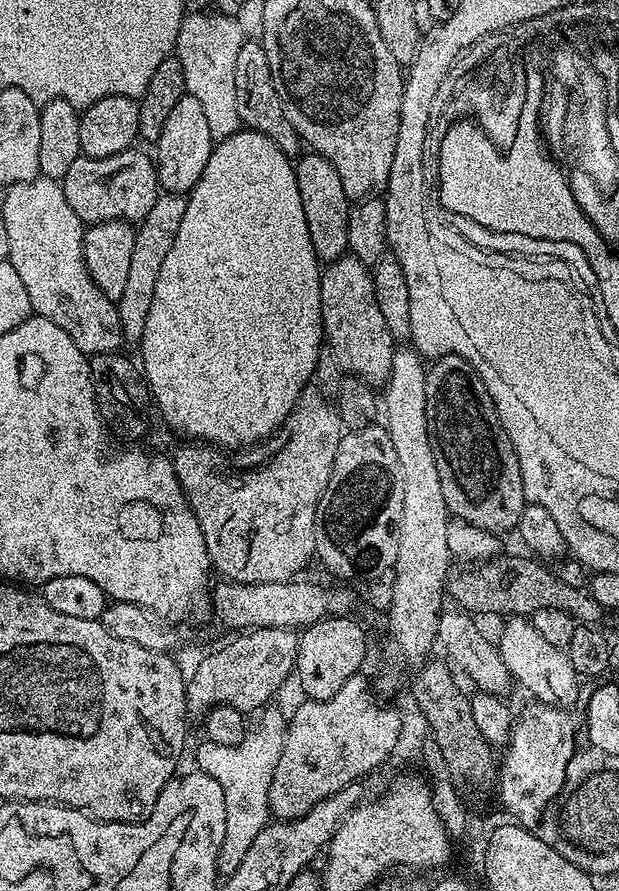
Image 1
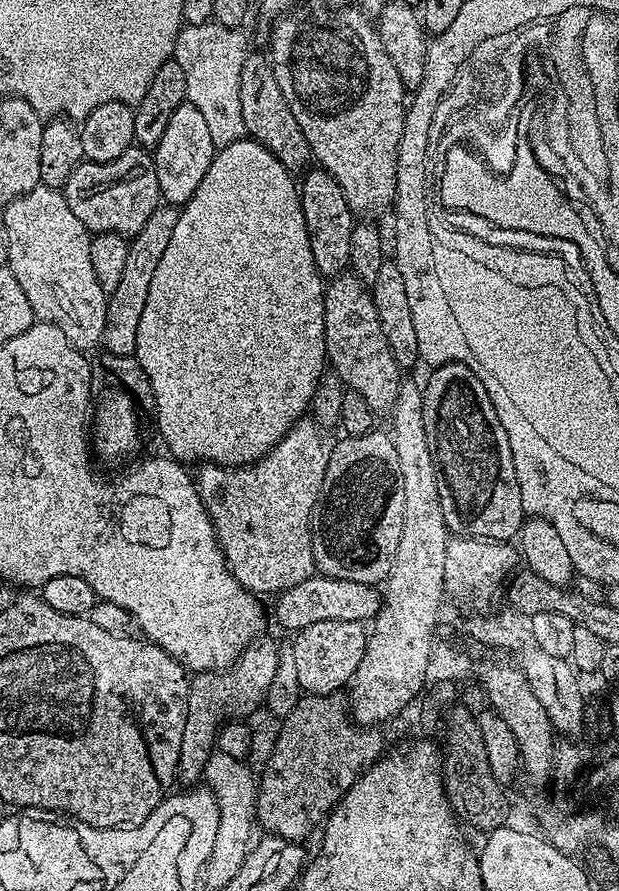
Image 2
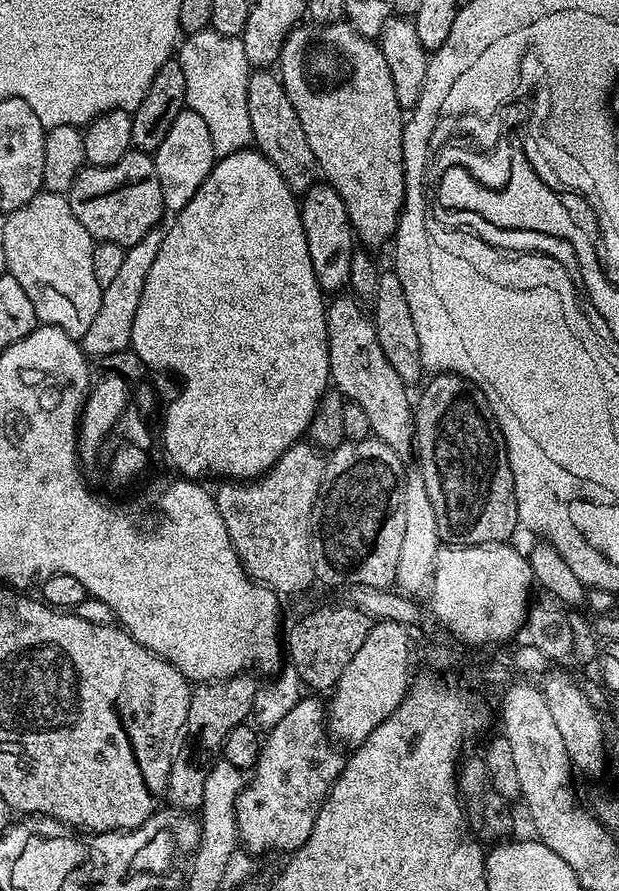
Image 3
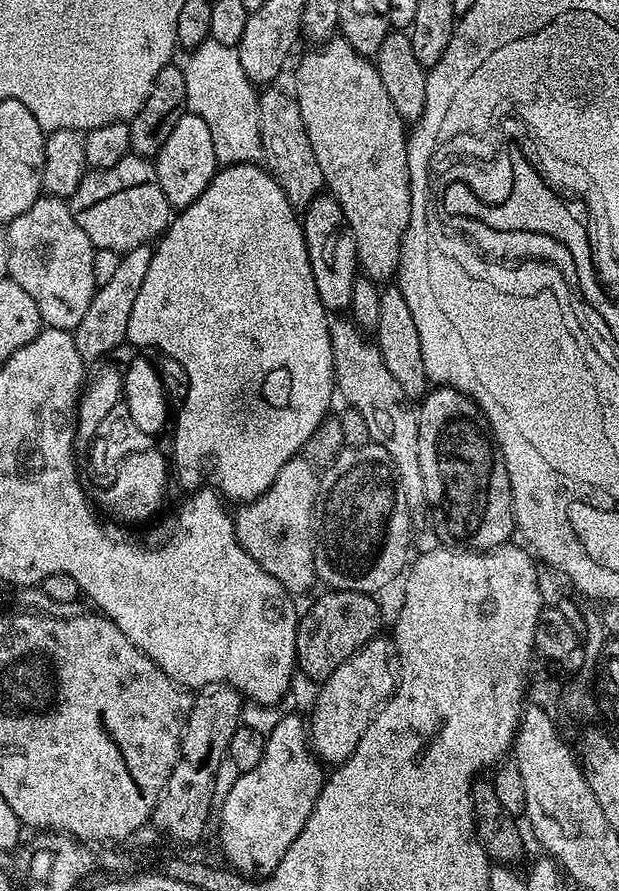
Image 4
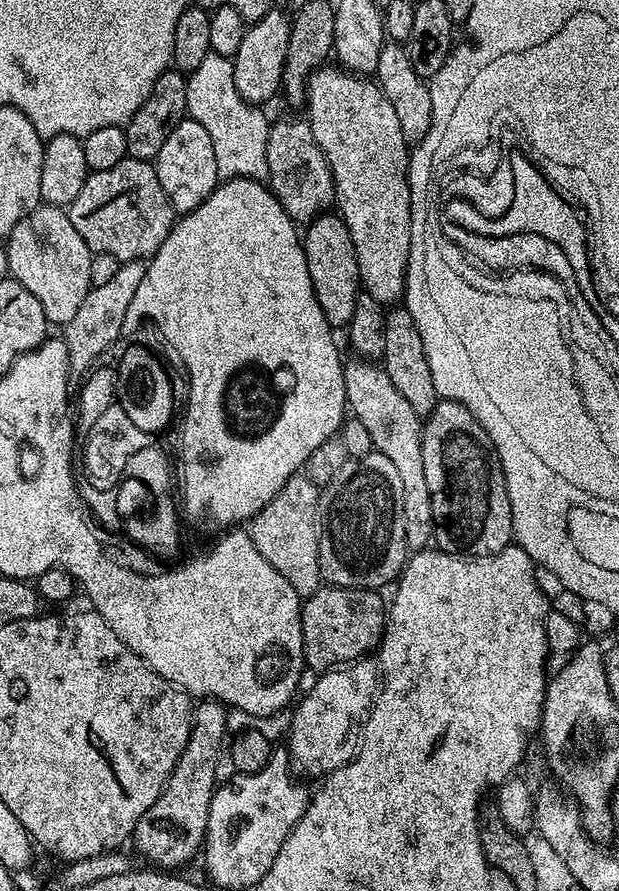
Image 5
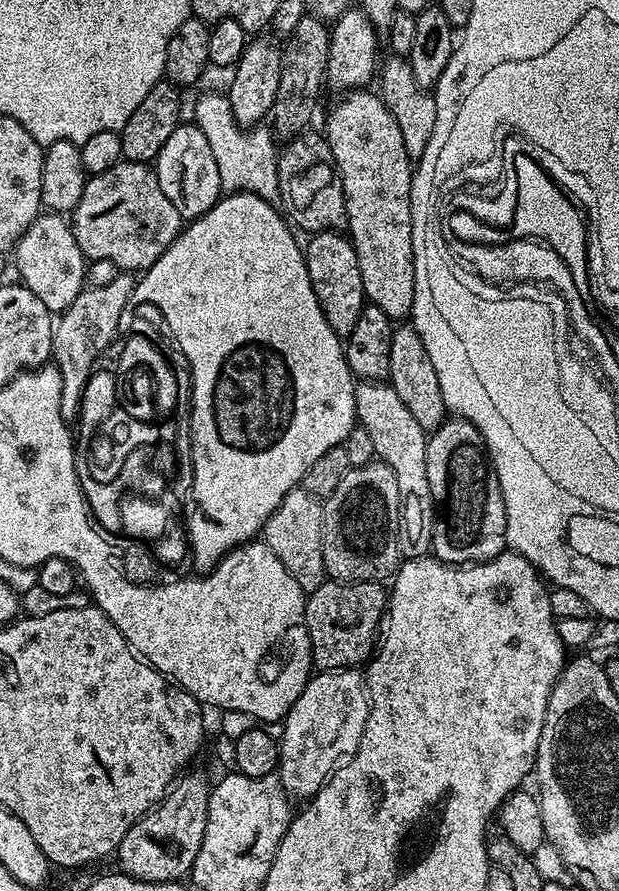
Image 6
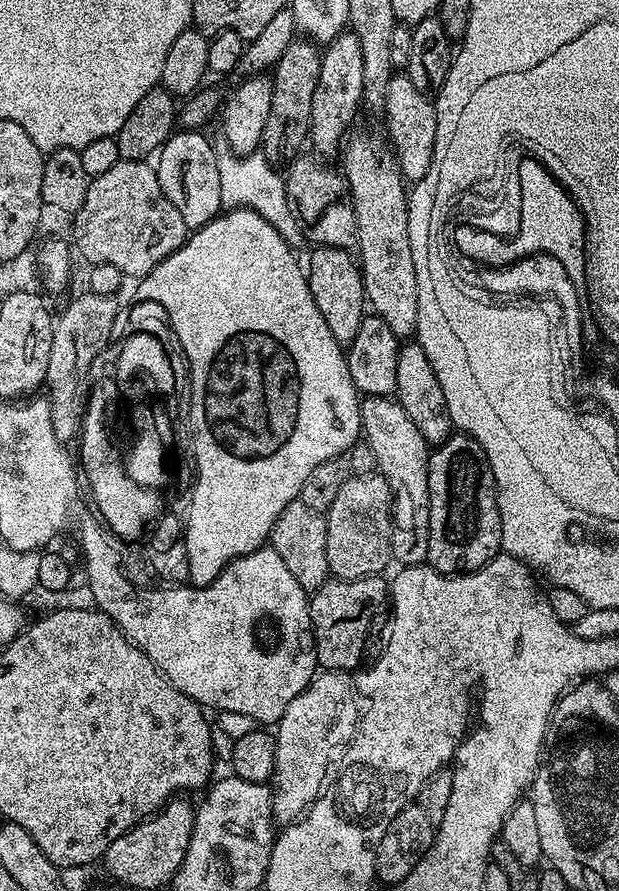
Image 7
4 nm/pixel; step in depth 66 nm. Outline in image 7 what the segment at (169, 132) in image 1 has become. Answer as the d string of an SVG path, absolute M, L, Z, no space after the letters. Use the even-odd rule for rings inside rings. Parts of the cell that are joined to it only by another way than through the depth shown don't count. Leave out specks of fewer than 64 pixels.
M176 130L169 136L154 160L156 177L164 197L182 214L189 230L206 226L222 211L219 200L219 172L214 144L200 130ZM157 159L157 160L156 160Z

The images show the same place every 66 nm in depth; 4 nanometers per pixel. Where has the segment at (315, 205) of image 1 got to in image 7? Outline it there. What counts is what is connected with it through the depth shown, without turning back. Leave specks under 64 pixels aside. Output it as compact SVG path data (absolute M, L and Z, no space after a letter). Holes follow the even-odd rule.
M345 248L311 249L306 275L310 294L314 294L314 306L326 318L326 326L330 334L342 346L351 344L354 334L358 334L358 326L362 326L366 315L366 301L364 299L364 279L360 273L360 265L354 259L353 253ZM365 308L365 309L364 309Z

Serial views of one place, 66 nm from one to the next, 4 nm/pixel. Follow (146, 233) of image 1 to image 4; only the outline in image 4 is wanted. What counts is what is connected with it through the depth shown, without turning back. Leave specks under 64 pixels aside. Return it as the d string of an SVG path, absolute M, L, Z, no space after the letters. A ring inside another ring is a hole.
M147 244L123 253L118 262L118 270L110 277L110 282L99 285L92 296L89 308L74 329L78 354L86 362L96 360L100 355L110 354L114 346L125 343L130 322L130 310L136 304L138 290L144 288L146 270L150 270L153 249Z

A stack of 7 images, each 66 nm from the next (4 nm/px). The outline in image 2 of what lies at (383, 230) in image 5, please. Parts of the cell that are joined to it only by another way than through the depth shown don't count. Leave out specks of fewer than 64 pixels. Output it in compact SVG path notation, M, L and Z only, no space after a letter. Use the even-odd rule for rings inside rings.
M321 6L317 12L300 11L281 15L273 23L277 24L272 28L270 59L282 98L286 98L286 106L290 106L306 142L310 142L312 160L342 186L352 213L368 218L371 212L391 209L396 199L398 150L406 115L406 89L398 78L398 69L390 62L375 23L359 8L329 10Z

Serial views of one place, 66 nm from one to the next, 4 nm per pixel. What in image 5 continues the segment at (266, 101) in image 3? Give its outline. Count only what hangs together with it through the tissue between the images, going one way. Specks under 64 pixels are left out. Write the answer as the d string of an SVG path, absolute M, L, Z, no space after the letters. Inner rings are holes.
M307 119L280 120L271 125L266 142L266 164L267 187L272 189L282 210L286 210L297 225L307 225L333 207L336 187L332 181L332 171L326 162L326 154L322 154L318 142L314 142Z

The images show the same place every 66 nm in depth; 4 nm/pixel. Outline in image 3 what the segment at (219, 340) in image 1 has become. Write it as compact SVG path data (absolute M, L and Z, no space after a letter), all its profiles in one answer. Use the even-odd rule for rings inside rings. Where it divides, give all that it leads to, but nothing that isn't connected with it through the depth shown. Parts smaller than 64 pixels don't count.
M231 152L228 156L217 159L206 182L198 186L198 194L194 194L190 202L186 202L181 212L175 213L173 220L176 221L164 232L162 246L154 258L154 266L150 266L150 274L146 274L144 297L142 302L138 302L134 326L130 330L130 348L138 354L138 358L142 358L145 369L157 368L160 372L173 372L184 379L180 393L169 402L168 409L164 412L164 448L168 451L173 466L180 471L177 473L184 478L224 476L220 478L227 478L232 482L254 480L274 467L284 451L307 433L320 399L330 388L326 296L314 278L314 266L310 262L310 250L306 246L298 196L290 190L290 186L286 186L282 174L274 170L272 163L261 152Z

